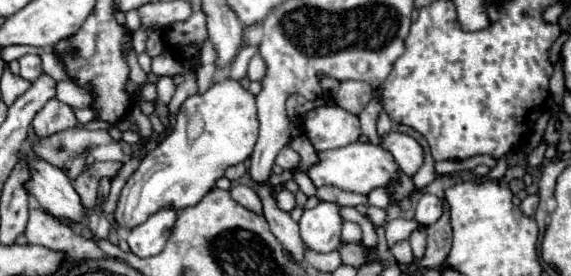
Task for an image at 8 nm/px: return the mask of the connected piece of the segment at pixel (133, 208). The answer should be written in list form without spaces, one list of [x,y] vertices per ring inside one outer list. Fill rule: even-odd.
[[[235,80],[213,84],[205,94],[187,98],[179,112],[177,124],[153,152],[149,152],[133,176],[125,182],[117,208],[115,222],[119,228],[135,228],[161,208],[183,210],[199,204],[199,200],[215,186],[229,166],[245,162],[257,142],[257,108],[255,96],[241,88]],[[193,114],[201,114],[203,132],[189,142],[187,124]]]

